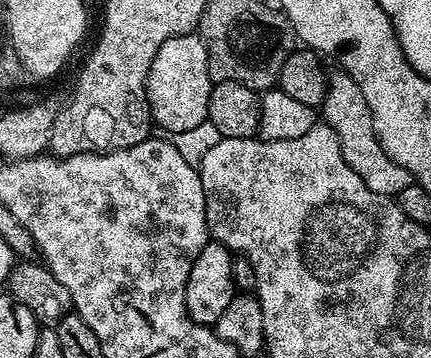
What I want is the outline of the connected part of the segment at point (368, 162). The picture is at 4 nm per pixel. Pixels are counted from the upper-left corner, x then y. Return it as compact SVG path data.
M335 70L330 73L327 94L321 105L321 120L337 134L345 162L357 174L361 174L361 180L365 182L365 186L369 186L369 190L377 190L377 194L398 198L401 190L412 184L409 170L405 170L405 166L393 162L393 158L385 154L373 130L369 102L365 102L357 82L353 82L348 72Z

